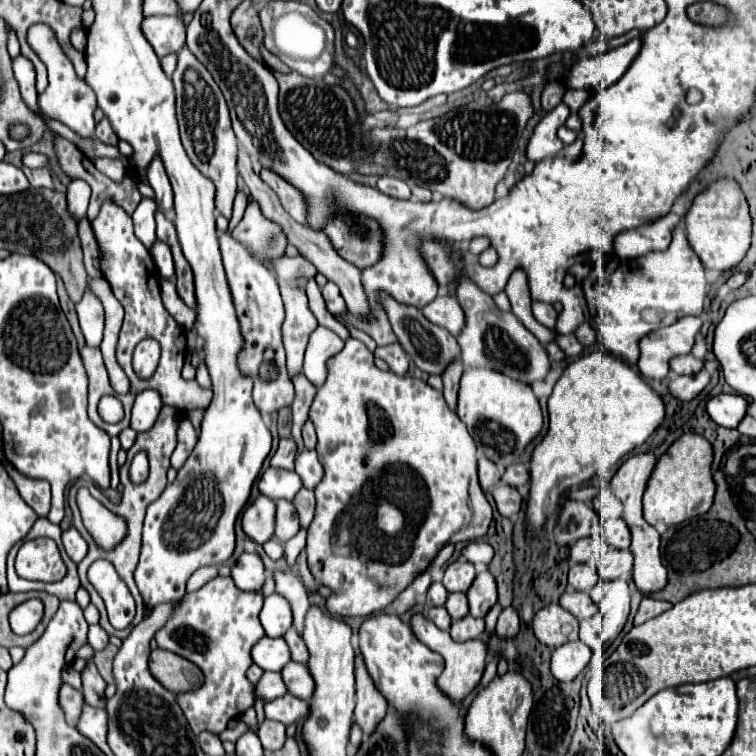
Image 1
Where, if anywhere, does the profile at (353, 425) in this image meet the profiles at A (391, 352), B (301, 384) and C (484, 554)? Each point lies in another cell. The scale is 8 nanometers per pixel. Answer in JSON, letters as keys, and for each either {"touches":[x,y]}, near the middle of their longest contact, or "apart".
{"A":{"touches":[397,373]},"B":{"touches":[311,403]},"C":{"touches":[472,540]}}

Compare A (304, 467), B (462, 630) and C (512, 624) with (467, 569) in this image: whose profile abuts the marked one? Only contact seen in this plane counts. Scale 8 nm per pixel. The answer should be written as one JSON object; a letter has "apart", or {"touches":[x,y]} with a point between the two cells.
{"A":"apart","B":"apart","C":"apart"}

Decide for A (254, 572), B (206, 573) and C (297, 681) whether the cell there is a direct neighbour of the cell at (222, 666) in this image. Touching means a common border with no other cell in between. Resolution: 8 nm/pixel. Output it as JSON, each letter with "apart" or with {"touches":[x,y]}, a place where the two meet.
{"A":{"touches":[240,588]},"B":{"touches":[203,585]},"C":"apart"}

